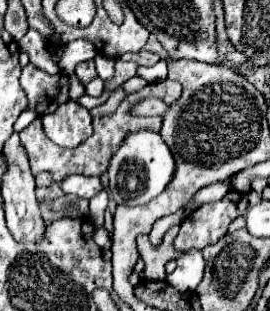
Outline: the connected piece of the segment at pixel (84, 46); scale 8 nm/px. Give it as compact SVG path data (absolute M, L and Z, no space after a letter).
M72 40L66 44L64 48L64 56L60 60L60 70L62 74L74 74L74 68L76 64L80 62L86 62L86 60L92 60L96 56L96 48L90 40Z

